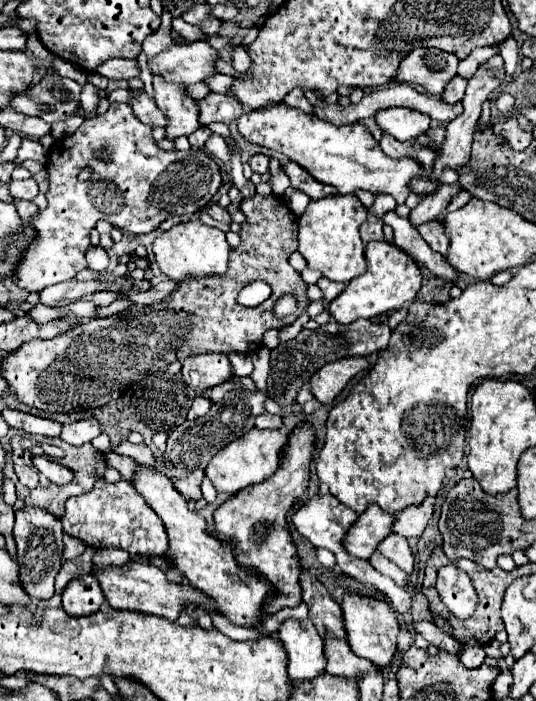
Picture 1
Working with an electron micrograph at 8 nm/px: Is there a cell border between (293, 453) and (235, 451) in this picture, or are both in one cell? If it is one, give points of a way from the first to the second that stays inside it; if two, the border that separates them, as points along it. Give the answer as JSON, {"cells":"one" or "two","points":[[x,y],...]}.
{"cells":"two","points":[[228,497],[235,496],[240,490],[252,484],[259,484],[267,480],[276,472],[280,467],[280,460],[284,446],[287,444],[289,431]]}

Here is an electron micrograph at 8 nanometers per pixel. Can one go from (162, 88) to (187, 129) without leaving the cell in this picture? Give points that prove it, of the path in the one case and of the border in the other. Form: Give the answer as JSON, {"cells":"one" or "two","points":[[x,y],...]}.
{"cells":"one","points":[[167,89]]}

